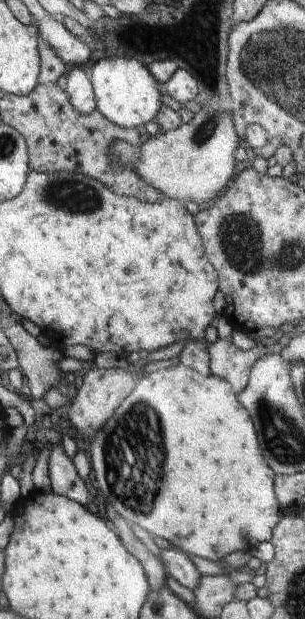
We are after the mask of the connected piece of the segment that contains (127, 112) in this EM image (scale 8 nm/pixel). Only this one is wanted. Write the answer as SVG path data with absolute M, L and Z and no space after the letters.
M121 56L101 59L91 67L88 75L96 98L96 109L109 121L126 129L145 126L155 121L163 106L158 90L159 81L137 59Z

